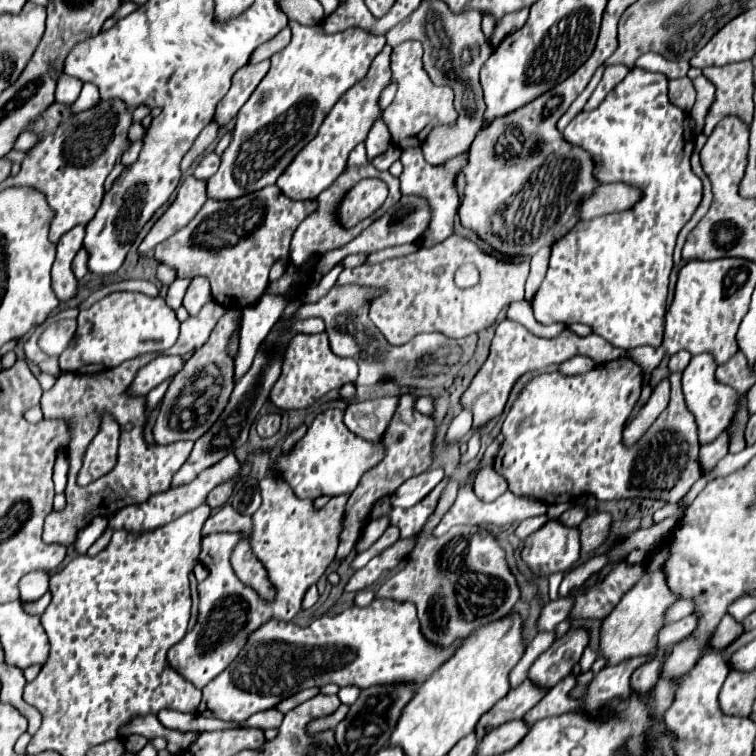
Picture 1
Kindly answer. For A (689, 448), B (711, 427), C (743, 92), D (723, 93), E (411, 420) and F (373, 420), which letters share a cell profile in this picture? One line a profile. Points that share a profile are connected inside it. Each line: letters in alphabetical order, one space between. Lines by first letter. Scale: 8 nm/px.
A
B
C D
E
F

